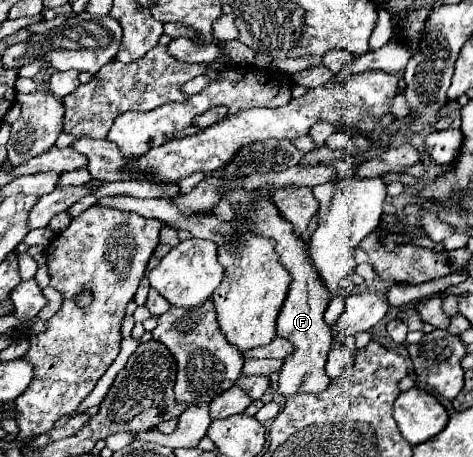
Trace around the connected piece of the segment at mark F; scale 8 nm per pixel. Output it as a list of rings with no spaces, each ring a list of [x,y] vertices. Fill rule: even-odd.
[[[265,197],[257,199],[257,209],[249,211],[251,221],[253,221],[253,231],[257,231],[257,235],[263,237],[271,237],[277,241],[275,245],[275,253],[279,255],[279,263],[291,273],[293,281],[289,285],[289,293],[287,299],[281,307],[281,313],[277,317],[277,335],[291,341],[291,345],[295,347],[295,351],[283,361],[283,367],[279,371],[279,387],[277,391],[283,397],[291,397],[297,393],[321,393],[331,385],[331,379],[325,373],[325,363],[327,363],[327,353],[331,351],[331,329],[329,325],[323,321],[323,313],[325,307],[329,303],[329,291],[323,287],[319,275],[315,273],[313,265],[307,259],[307,243],[301,241],[301,237],[297,237],[291,229],[291,223],[287,223],[277,207],[267,201]]]

